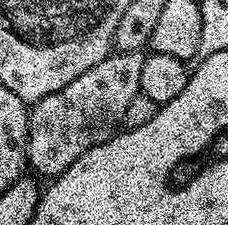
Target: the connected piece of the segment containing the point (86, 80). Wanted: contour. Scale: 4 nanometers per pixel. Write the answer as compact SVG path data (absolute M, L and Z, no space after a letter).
M112 52L101 64L93 64L89 72L81 72L77 80L30 107L27 160L40 179L58 178L77 156L116 134L125 116L125 107L133 101L133 96L140 94L143 59L140 52Z

